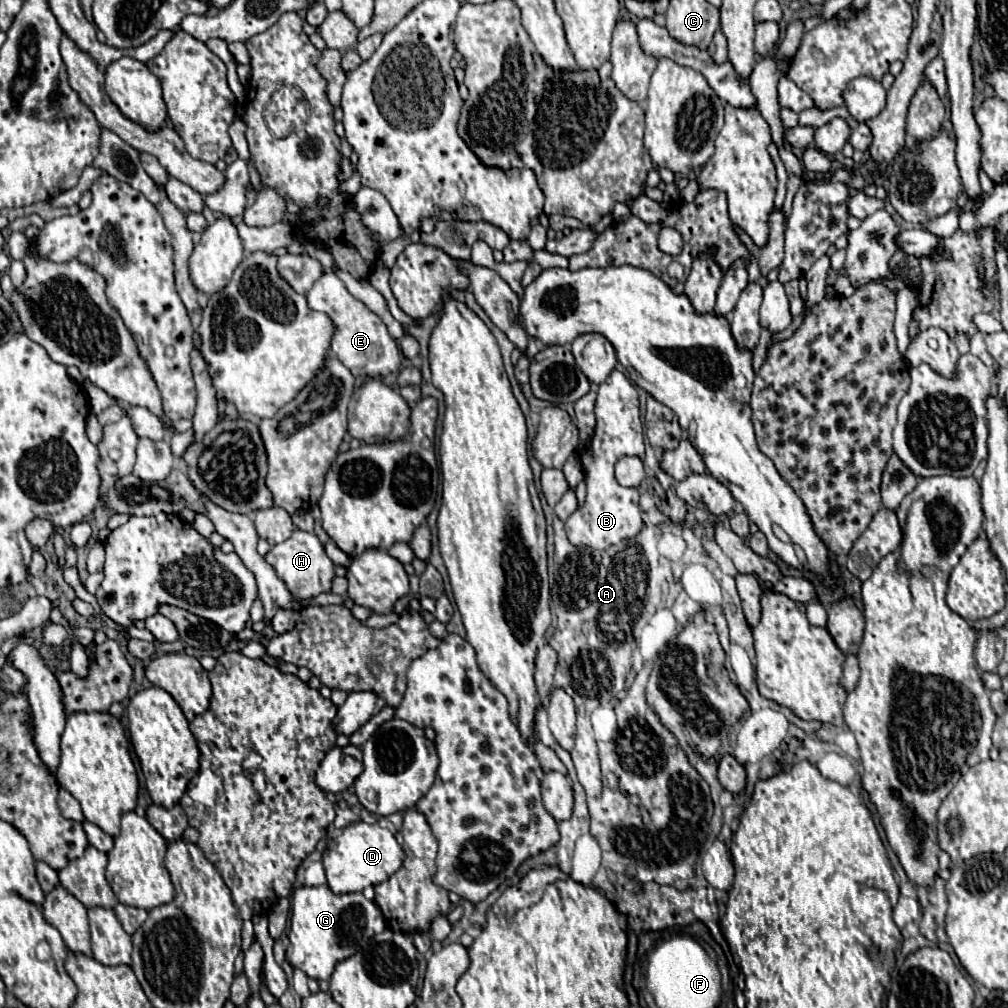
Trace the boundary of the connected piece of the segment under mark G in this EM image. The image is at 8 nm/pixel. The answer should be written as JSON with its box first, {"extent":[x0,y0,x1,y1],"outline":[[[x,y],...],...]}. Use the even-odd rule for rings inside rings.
{"extent":[287,885,385,979],"outline":[[[327,885],[297,887],[291,897],[291,927],[287,961],[313,979],[329,979],[335,965],[355,955],[373,935],[385,929],[385,919],[377,903],[363,893],[333,893]]]}

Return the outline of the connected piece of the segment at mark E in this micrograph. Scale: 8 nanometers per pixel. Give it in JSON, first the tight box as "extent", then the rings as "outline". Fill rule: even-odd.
{"extent":[305,273,401,377],"outline":[[[323,273],[313,289],[305,293],[307,303],[313,311],[325,313],[333,327],[333,339],[331,339],[331,351],[339,357],[339,361],[355,375],[355,377],[383,377],[389,373],[395,373],[401,363],[399,347],[395,339],[385,329],[385,323],[371,313],[359,299],[355,299],[343,285],[343,281],[333,273]]]}

